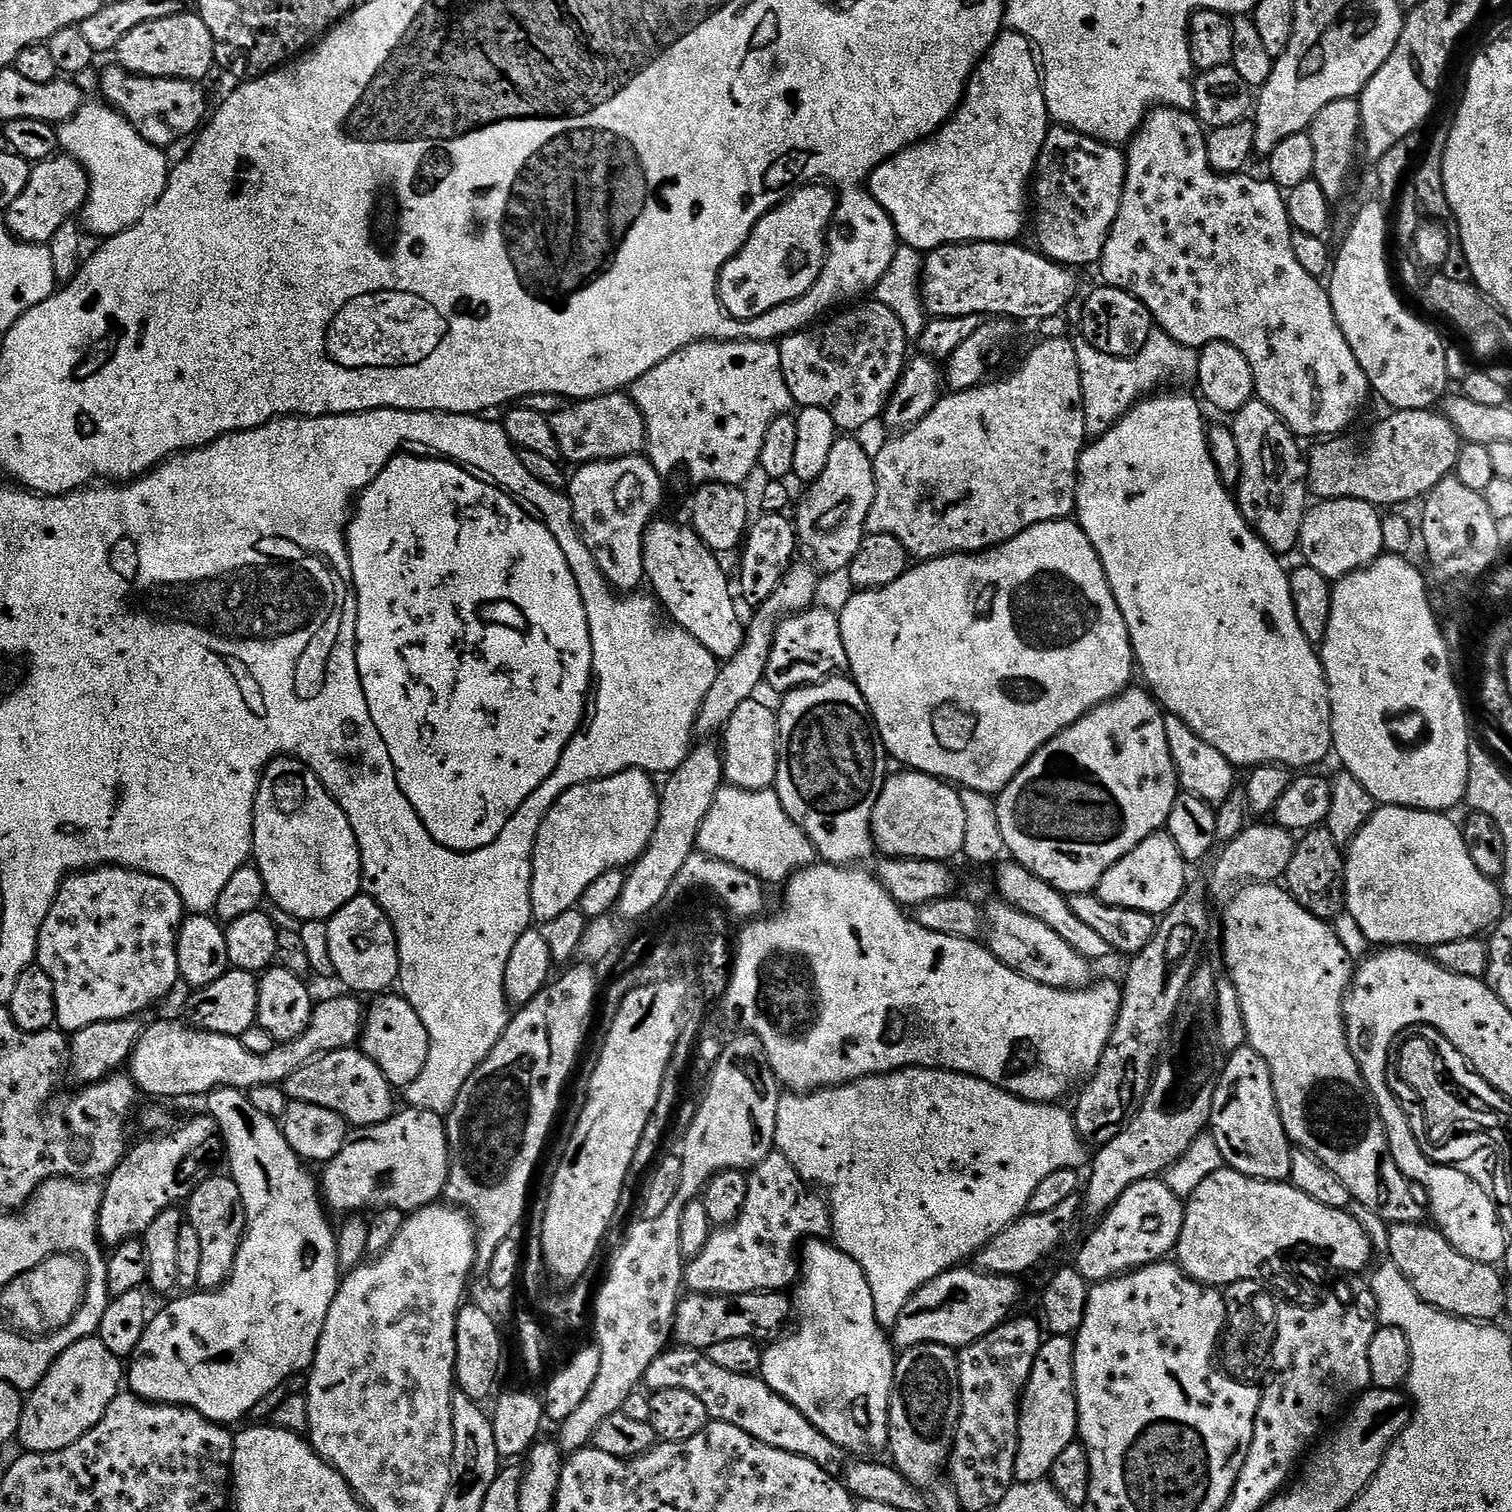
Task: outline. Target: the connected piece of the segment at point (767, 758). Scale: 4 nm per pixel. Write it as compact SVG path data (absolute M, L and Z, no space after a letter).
M753 698L742 702L722 729L722 755L724 758L724 780L731 787L746 790L772 788L776 782L778 758L780 757L780 725L775 711L772 712L760 701Z

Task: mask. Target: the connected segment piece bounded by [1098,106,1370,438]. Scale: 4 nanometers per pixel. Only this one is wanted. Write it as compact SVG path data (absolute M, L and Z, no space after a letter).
M1163 106L1153 107L1144 120L1144 125L1138 129L1126 148L1128 165L1126 166L1126 186L1122 190L1122 206L1118 206L1118 218L1114 218L1114 226L1106 238L1104 253L1098 265L1098 271L1105 285L1118 290L1126 290L1146 310L1150 310L1155 327L1159 331L1170 334L1174 342L1182 342L1182 346L1190 346L1194 349L1205 348L1210 342L1221 340L1230 342L1250 362L1250 370L1254 374L1254 386L1256 396L1274 414L1282 418L1284 425L1297 437L1320 436L1316 438L1332 438L1343 428L1352 424L1352 419L1364 408L1364 403L1370 397L1368 379L1358 366L1358 358L1354 358L1354 350L1350 350L1350 342L1342 334L1338 322L1334 318L1332 303L1328 297L1327 287L1321 281L1315 280L1298 262L1292 245L1292 224L1288 221L1288 201L1285 193L1273 184L1271 179L1259 180L1256 176L1249 174L1237 174L1234 176L1223 176L1210 166L1210 158L1206 158L1206 142L1208 141L1206 129L1191 111L1182 108L1165 108Z

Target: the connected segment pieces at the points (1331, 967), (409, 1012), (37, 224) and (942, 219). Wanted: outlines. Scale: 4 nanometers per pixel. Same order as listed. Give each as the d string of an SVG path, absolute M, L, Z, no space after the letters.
M1249 882L1237 892L1240 893L1224 908L1224 964L1228 967L1227 979L1236 988L1238 1002L1242 1006L1242 1018L1246 1018L1247 1047L1252 1048L1258 1054L1262 1054L1262 1058L1266 1058L1266 1066L1270 1066L1276 1105L1280 1111L1282 1126L1286 1130L1289 1141L1297 1149L1309 1152L1311 1156L1318 1158L1318 1162L1322 1162L1331 1172L1338 1174L1338 1178L1342 1178L1342 1182L1346 1182L1346 1186L1351 1190L1353 1201L1357 1205L1361 1204L1362 1207L1369 1208L1378 1219L1385 1220L1385 1225L1421 1223L1426 1216L1425 1205L1421 1201L1420 1204L1416 1201L1415 1194L1417 1195L1417 1193L1414 1191L1413 1185L1402 1174L1402 1170L1398 1170L1398 1166L1390 1154L1388 1135L1384 1129L1380 1112L1376 1108L1376 1103L1372 1101L1370 1090L1360 1073L1360 1063L1354 1058L1346 1038L1344 997L1348 995L1348 989L1352 986L1354 961L1340 943L1333 925L1306 911L1292 897L1292 893L1288 891L1287 887L1281 886L1279 883L1254 884Z
M380 994L376 1000L366 1008L366 1023L360 1034L358 1047L360 1051L386 1074L393 1089L403 1090L422 1074L422 1066L426 1066L426 1054L430 1054L430 1034L426 1034L426 1026L422 1026L422 1018L410 1006L410 1002L403 995L388 996L392 994Z
M57 154L48 160L32 164L32 173L26 182L26 190L22 190L18 198L14 198L8 211L3 213L2 220L8 231L22 243L51 245L59 227L67 220L73 219L83 209L86 201L87 170L73 156Z
M1004 30L1001 31L999 38L989 46L988 51L984 53L983 60L976 65L976 70L972 73L972 77L964 89L964 101L956 109L956 113L948 119L947 124L940 131L929 136L928 139L920 141L919 144L911 144L909 148L905 148L897 156L891 156L886 163L878 165L868 177L866 187L894 222L897 237L936 236L940 232L940 224L960 224L961 230L968 235L965 237L971 238L973 241L1016 242L1021 239L1020 231L1024 228L1024 203L1027 200L1029 203L1030 200L1030 185L1034 180L1036 163L1040 157L1042 146L1048 137L1049 127L1050 117L1044 97L1044 81L1042 79L1042 68L1038 63L1038 53L1032 41L1026 39L1020 32Z

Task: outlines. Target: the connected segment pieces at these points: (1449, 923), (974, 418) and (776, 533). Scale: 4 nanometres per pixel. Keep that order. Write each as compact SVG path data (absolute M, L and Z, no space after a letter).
M1380 806L1370 822L1362 826L1362 830L1354 838L1354 842L1346 849L1344 861L1344 903L1349 914L1354 916L1358 927L1372 946L1411 946L1417 950L1431 950L1442 946L1442 942L1458 942L1462 938L1480 936L1496 927L1506 915L1504 903L1506 897L1501 885L1491 876L1484 876L1474 862L1470 862L1470 850L1466 850L1464 833L1459 823L1452 821L1453 817L1438 812L1421 812L1419 808L1397 808L1395 806Z
M1059 336L1053 340L1041 339L1042 342L1024 360L1024 365L1013 376L1000 380L997 384L981 383L965 392L952 392L941 395L940 401L916 424L905 428L893 440L888 440L877 452L874 452L872 465L876 475L876 493L874 506L864 523L865 533L890 534L906 546L909 557L917 561L934 560L937 556L950 556L958 552L985 552L987 548L997 548L1010 538L1022 534L1030 526L1050 522L1051 520L1069 519L1076 511L1076 482L1080 479L1080 453L1086 447L1084 430L1084 399L1082 398L1082 378L1078 370L1076 345L1071 339Z
M765 512L757 517L757 520L755 517L751 521L742 551L739 553L741 556L738 596L743 603L745 600L752 610L765 604L774 594L774 590L778 590L782 578L797 559L796 552L798 553L796 526L787 515L779 512Z

